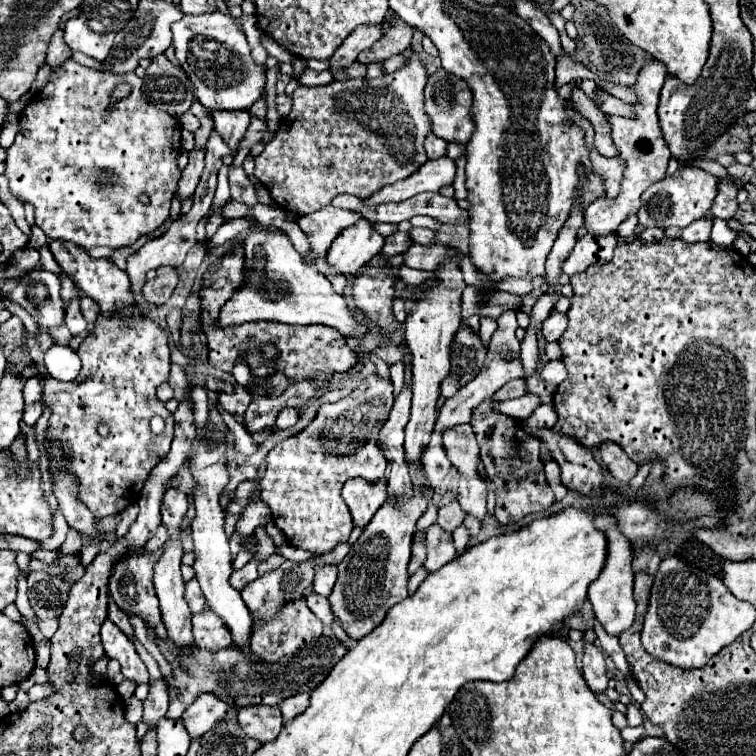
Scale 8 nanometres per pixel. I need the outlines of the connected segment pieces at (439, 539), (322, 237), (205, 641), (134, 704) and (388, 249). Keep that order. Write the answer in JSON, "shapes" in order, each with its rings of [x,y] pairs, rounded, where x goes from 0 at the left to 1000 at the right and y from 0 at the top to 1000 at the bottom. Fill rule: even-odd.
{"shapes":[[[[571,693],[563,701],[563,725],[566,725],[566,738],[563,738],[561,749],[569,757],[585,751],[587,746],[601,741],[601,735],[603,735],[598,706],[585,701],[579,693]]],[[[434,272],[429,278],[418,279],[418,283],[410,283],[410,286],[393,288],[394,299],[399,302],[399,306],[410,317],[410,325],[413,325],[413,336],[407,341],[402,341],[402,347],[405,349],[415,349],[413,344],[429,339],[434,333],[434,328],[437,328],[442,315],[458,299],[466,299],[474,288],[479,288],[479,286],[471,283],[471,280],[442,275],[442,272]]],[[[278,804],[254,815],[254,836],[262,857],[291,860],[307,854],[307,841],[302,841],[302,831],[296,831],[296,820],[283,815]]],[[[173,922],[164,927],[168,934],[165,934],[167,952],[175,955],[175,958],[183,958],[189,947],[189,930],[187,926]]],[[[524,307],[524,310],[519,310],[519,312],[511,315],[511,323],[505,328],[505,336],[508,339],[534,336],[542,325],[545,325],[545,315],[537,307]]]]}

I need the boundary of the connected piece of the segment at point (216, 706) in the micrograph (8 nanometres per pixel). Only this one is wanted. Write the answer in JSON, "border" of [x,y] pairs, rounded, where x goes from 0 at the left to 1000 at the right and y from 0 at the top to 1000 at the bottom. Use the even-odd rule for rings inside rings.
{"border":[[[267,918],[241,944],[241,958],[251,971],[251,979],[267,976],[288,952],[299,947],[302,934],[283,918]]]}

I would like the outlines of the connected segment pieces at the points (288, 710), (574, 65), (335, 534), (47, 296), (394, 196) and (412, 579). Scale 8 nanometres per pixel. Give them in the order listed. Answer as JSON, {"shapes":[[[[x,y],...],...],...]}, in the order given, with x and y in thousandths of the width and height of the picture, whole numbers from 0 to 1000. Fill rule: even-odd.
{"shapes":[[[[392,918],[392,921],[384,921],[378,923],[373,931],[370,931],[370,942],[373,942],[373,950],[376,952],[386,952],[392,950],[394,944],[399,944],[410,931],[410,921],[407,918]]],[[[746,69],[746,71],[737,78],[734,91],[735,116],[741,116],[757,104],[780,104],[788,110],[791,116],[803,120],[790,98],[775,90],[767,82],[759,81],[753,75],[754,74]]],[[[397,571],[357,595],[352,624],[344,635],[344,656],[360,672],[362,693],[378,706],[386,722],[413,733],[429,733],[439,730],[444,720],[460,717],[468,693],[450,651],[463,632],[481,632],[487,638],[511,632],[512,608],[497,590],[497,585],[413,582],[410,574]]],[[[61,357],[34,360],[11,394],[26,402],[56,434],[69,434],[85,426],[79,370]]],[[[585,206],[579,212],[566,212],[545,233],[540,233],[524,243],[508,246],[503,254],[492,257],[481,267],[487,272],[500,272],[505,267],[532,267],[556,254],[579,254],[585,246],[598,243],[601,230],[603,230],[601,212],[595,212],[590,206]]],[[[561,749],[556,750],[546,761],[541,763],[540,767],[540,782],[542,786],[550,783],[556,772],[561,769],[567,758]]]]}

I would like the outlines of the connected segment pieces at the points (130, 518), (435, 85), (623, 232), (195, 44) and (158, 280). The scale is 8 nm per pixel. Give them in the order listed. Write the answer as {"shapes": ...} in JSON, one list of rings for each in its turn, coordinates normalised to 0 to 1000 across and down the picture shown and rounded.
{"shapes":[[[[175,667],[175,669],[169,669],[169,672],[161,677],[159,696],[153,696],[153,701],[151,701],[151,712],[164,709],[169,702],[169,698],[180,689],[181,683],[183,668]]],[[[577,93],[566,103],[561,116],[561,146],[566,148],[566,156],[571,159],[571,177],[582,180],[585,185],[616,193],[627,175],[622,140],[624,140],[624,122],[614,106],[603,103],[601,98],[593,98],[590,93]]],[[[835,283],[819,299],[816,310],[820,313],[832,313],[835,311],[839,311],[839,304],[843,298],[844,298],[844,290],[841,283]]],[[[294,16],[251,21],[228,32],[233,77],[259,119],[262,135],[275,146],[331,146],[347,127],[352,108],[352,90],[339,85],[331,74],[331,61],[307,21]]],[[[212,352],[206,368],[196,370],[188,381],[188,392],[201,402],[220,402],[235,376],[235,357],[228,352]]]]}

